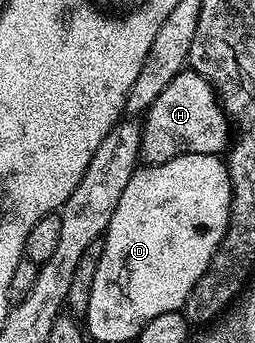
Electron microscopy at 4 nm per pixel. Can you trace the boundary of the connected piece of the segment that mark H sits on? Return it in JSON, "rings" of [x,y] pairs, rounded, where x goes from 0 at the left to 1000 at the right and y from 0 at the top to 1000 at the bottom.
{"rings":[[[722,201],[663,236],[557,338],[545,458],[588,481],[663,469],[682,452],[871,455],[910,405],[914,370],[875,327],[843,257],[804,222]]]}

